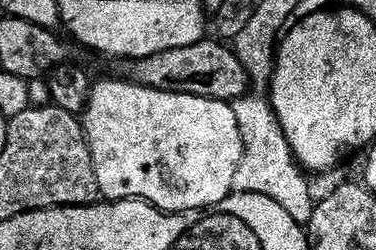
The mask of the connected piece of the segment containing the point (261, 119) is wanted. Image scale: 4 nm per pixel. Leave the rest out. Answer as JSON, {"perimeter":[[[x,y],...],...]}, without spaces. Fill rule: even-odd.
{"perimeter":[[[249,92],[242,98],[237,98],[231,103],[234,116],[238,120],[238,132],[242,132],[242,148],[244,155],[238,164],[238,172],[234,172],[233,191],[238,194],[261,194],[270,196],[274,204],[286,208],[290,216],[301,224],[307,224],[312,219],[314,209],[314,197],[312,190],[308,187],[305,171],[292,154],[290,144],[282,132],[280,122],[276,119],[276,114],[272,111],[271,101],[263,93]],[[250,100],[258,102],[256,106],[242,108],[242,104],[248,104]]]}

